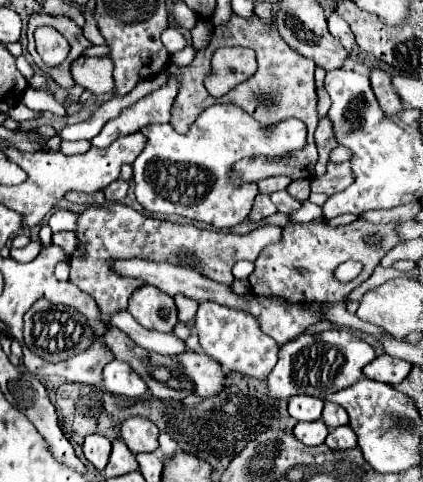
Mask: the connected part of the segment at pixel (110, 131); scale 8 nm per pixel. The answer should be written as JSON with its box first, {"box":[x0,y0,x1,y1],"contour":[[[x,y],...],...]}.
{"box":[91,75,179,147],"contour":[[[169,75],[167,83],[163,87],[151,91],[137,103],[123,109],[123,113],[117,119],[111,119],[109,123],[105,123],[101,133],[97,137],[93,137],[91,143],[95,147],[109,147],[117,137],[137,133],[145,125],[169,123],[171,105],[173,105],[173,99],[177,97],[177,93],[179,93],[179,77]]]}

